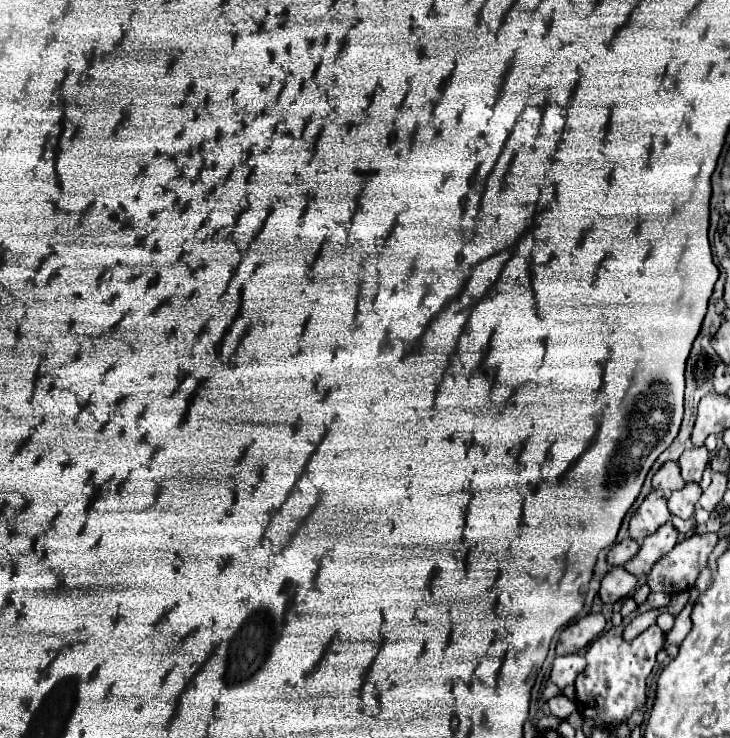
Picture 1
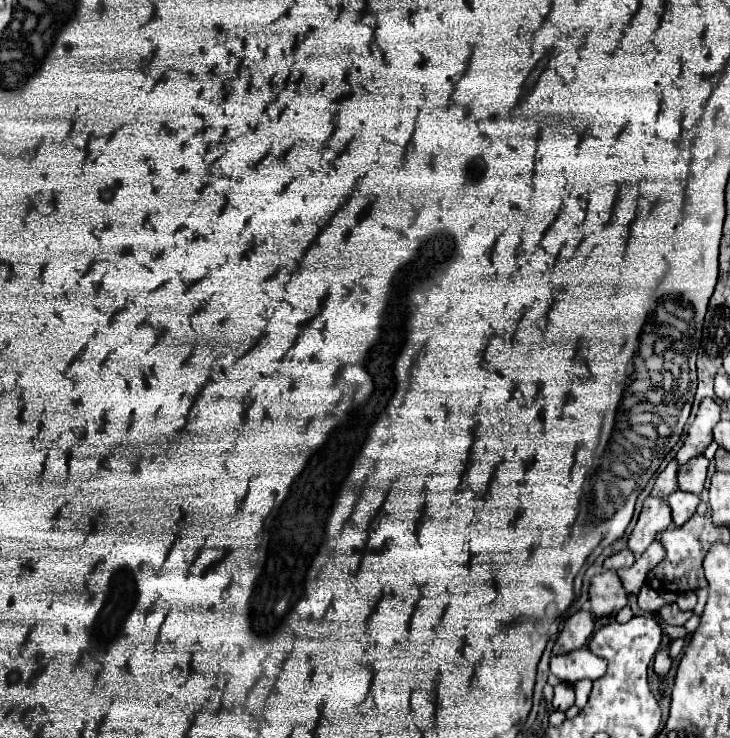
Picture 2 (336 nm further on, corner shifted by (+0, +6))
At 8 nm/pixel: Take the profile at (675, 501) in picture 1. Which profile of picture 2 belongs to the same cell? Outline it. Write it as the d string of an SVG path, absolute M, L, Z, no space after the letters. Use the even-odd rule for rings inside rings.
M674 492L668 496L668 504L672 508L672 522L674 526L682 526L694 512L696 512L696 506L698 506L700 498L696 494L690 494L690 492Z

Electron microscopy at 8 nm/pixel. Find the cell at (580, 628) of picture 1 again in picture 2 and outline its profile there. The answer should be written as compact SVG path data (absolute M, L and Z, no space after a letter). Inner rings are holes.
M580 610L572 614L558 634L558 640L554 644L554 654L560 654L558 650L572 652L586 646L588 638L592 636L592 630L594 630L594 616L590 612Z

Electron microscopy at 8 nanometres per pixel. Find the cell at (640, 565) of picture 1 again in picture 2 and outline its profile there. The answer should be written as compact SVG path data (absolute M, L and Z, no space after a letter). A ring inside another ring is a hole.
M654 540L654 542L648 546L648 550L638 556L638 560L634 562L634 566L630 566L630 568L620 568L620 570L618 570L618 576L620 576L622 582L624 582L624 588L626 588L630 594L638 594L638 590L640 590L640 588L644 586L644 582L646 582L648 572L650 572L656 564L660 564L660 560L664 560L664 556L666 556L664 546L660 544L660 540Z

